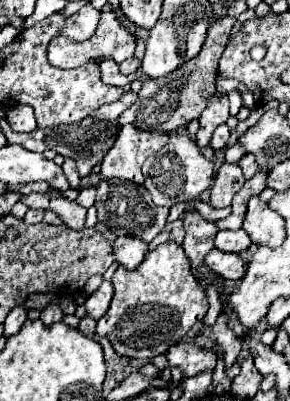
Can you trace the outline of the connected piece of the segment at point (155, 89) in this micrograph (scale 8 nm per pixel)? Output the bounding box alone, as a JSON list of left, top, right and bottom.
[117,17,235,133]

